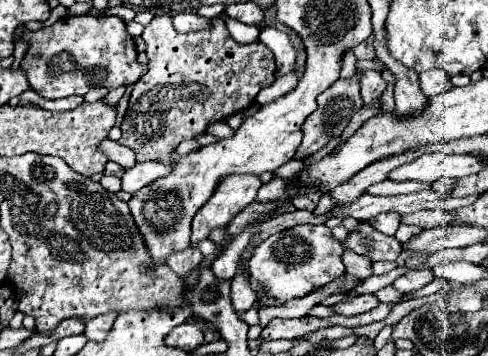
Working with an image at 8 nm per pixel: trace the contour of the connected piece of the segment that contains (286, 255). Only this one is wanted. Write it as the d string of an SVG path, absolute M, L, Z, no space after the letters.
M297 225L283 233L271 235L259 249L255 249L249 261L249 279L255 289L263 289L267 297L275 299L277 305L289 299L301 299L311 291L331 283L345 273L341 263L343 247L325 225Z

